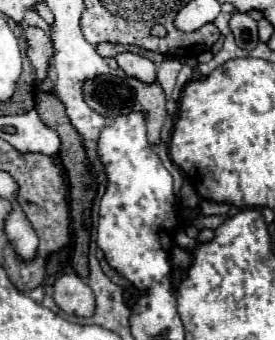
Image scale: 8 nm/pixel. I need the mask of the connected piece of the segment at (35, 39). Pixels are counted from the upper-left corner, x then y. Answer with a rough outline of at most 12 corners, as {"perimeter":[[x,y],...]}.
{"perimeter":[[21,25],[27,57],[37,79],[47,75],[51,39],[37,27]]}

